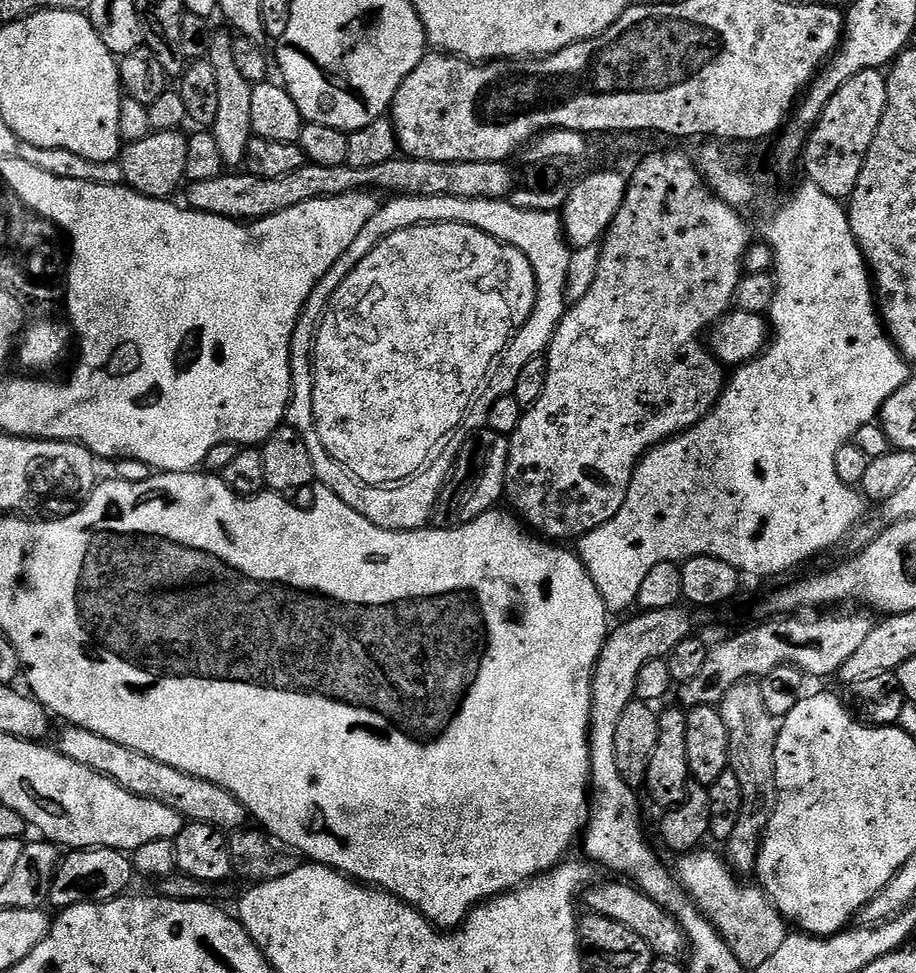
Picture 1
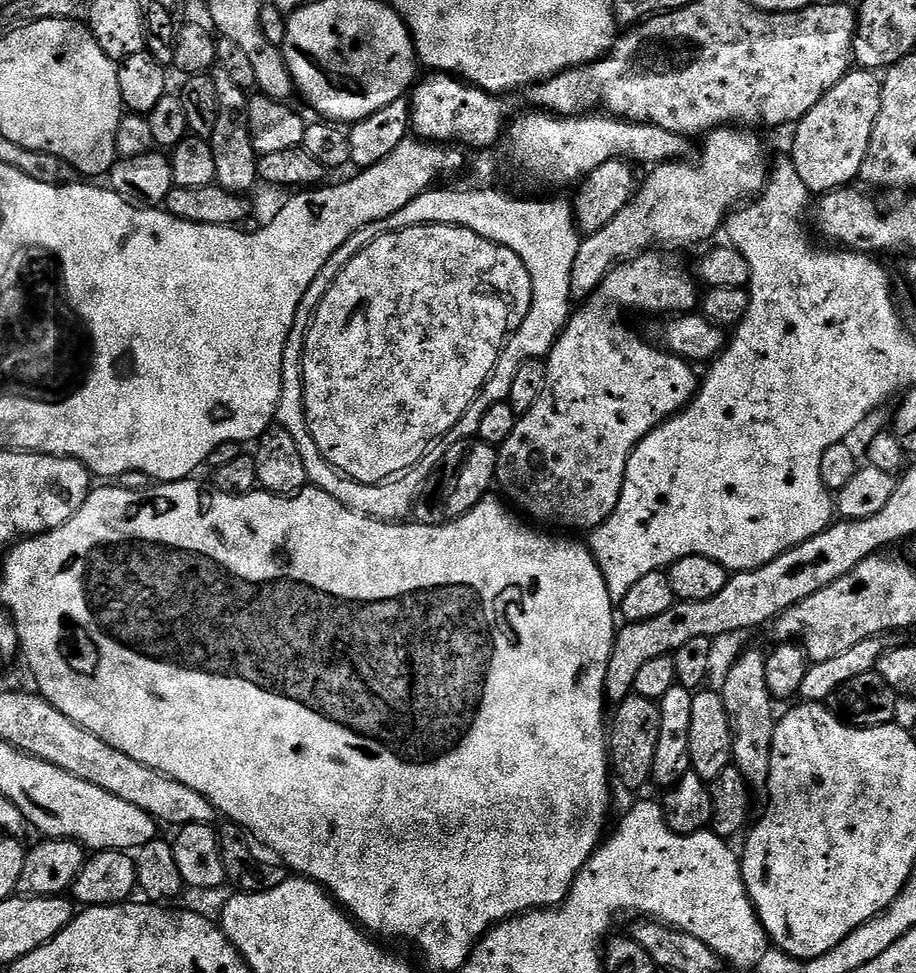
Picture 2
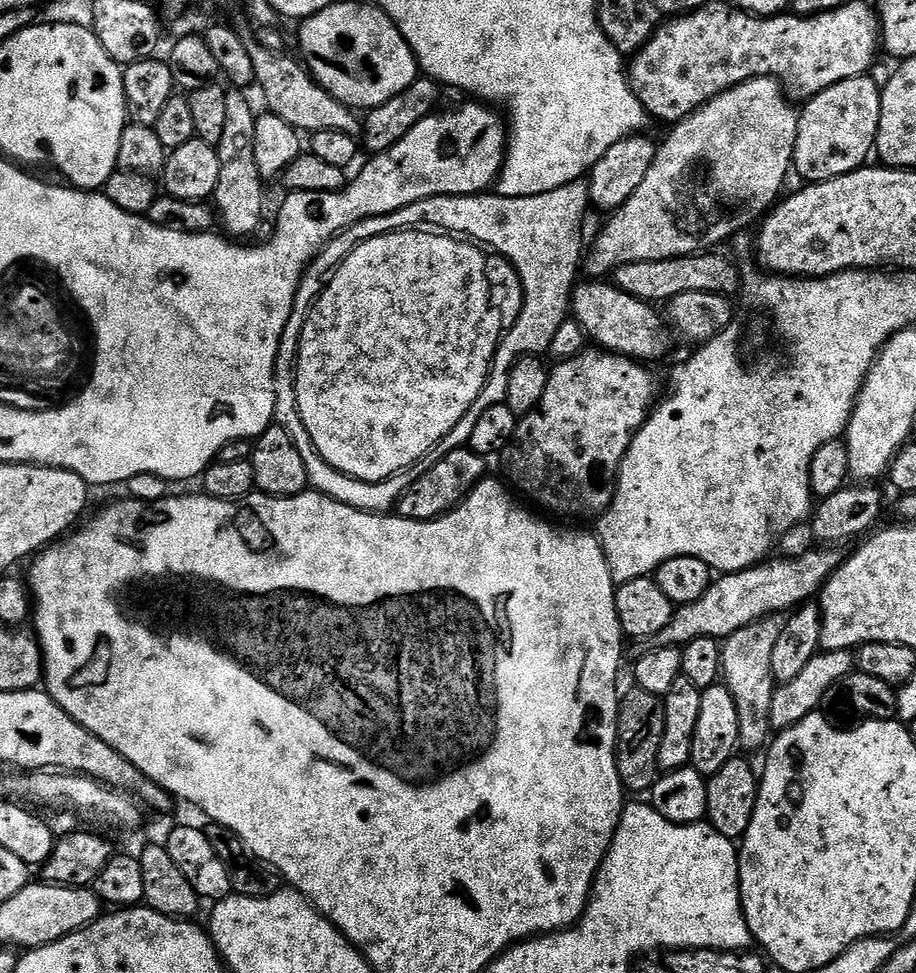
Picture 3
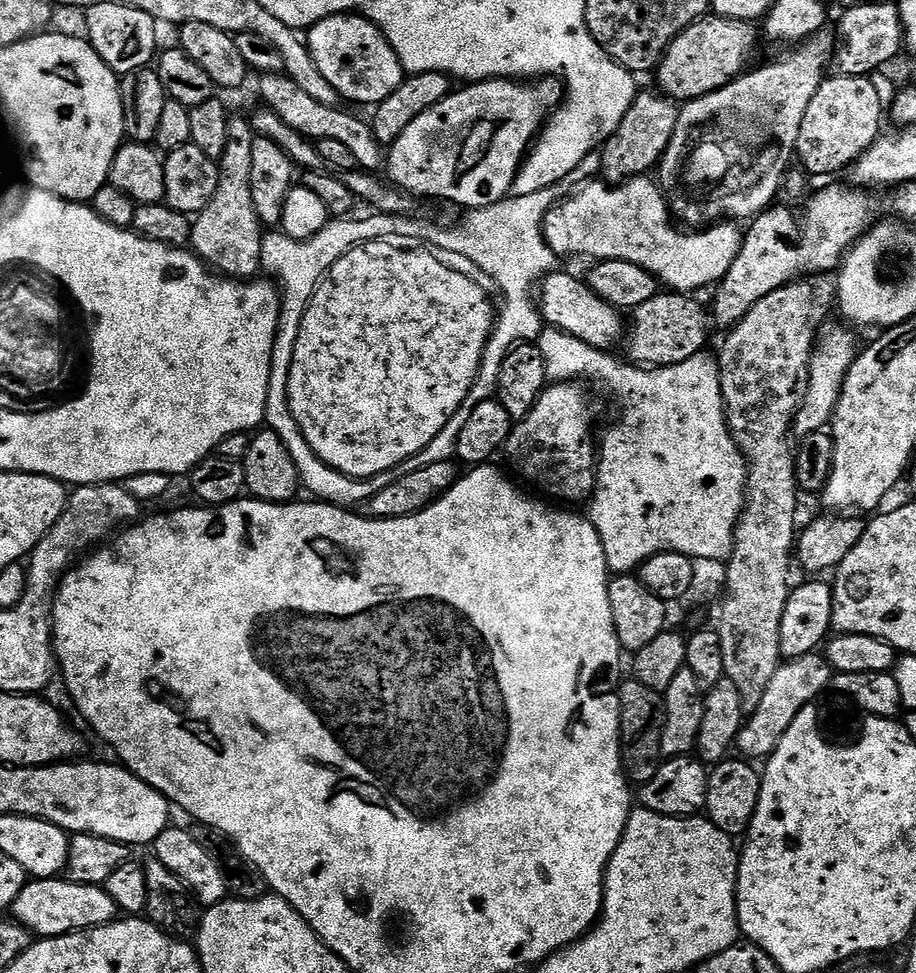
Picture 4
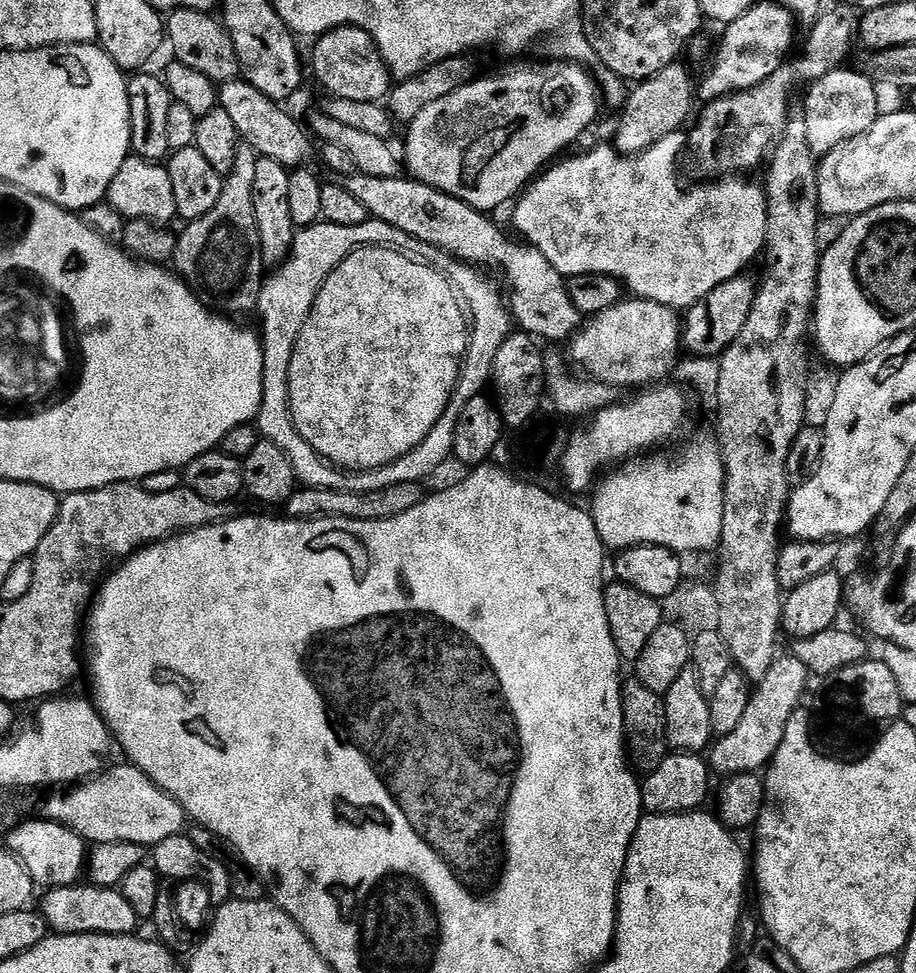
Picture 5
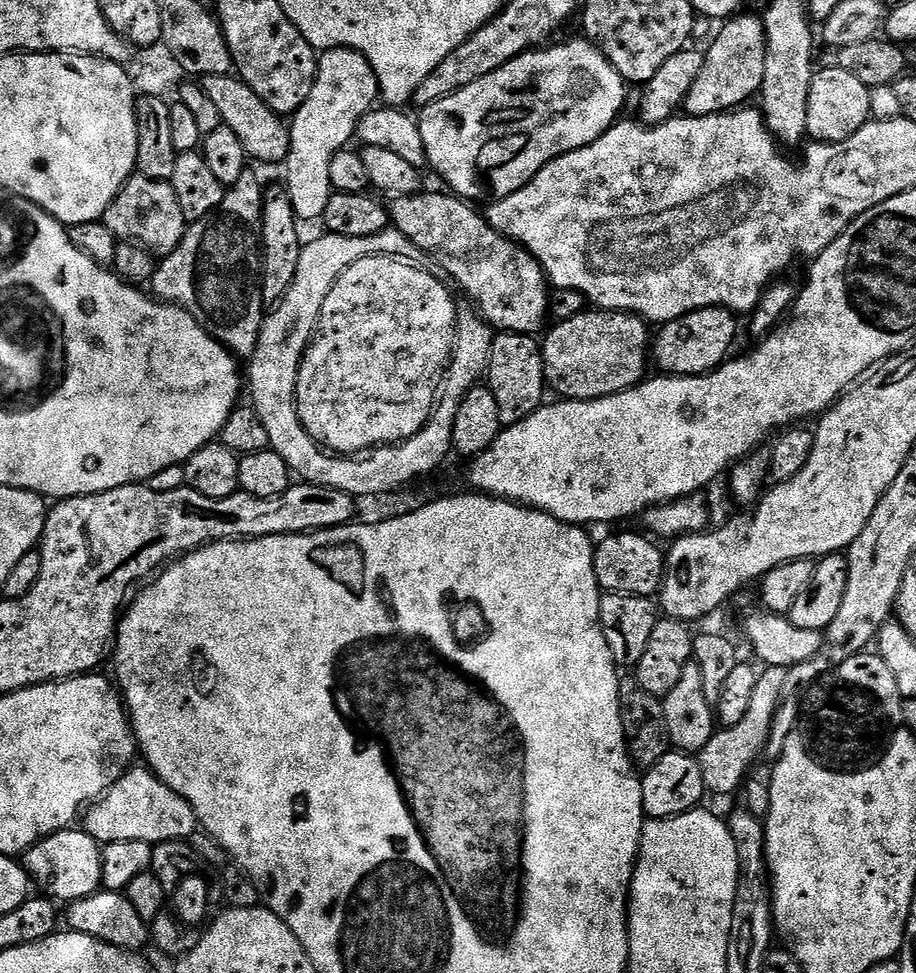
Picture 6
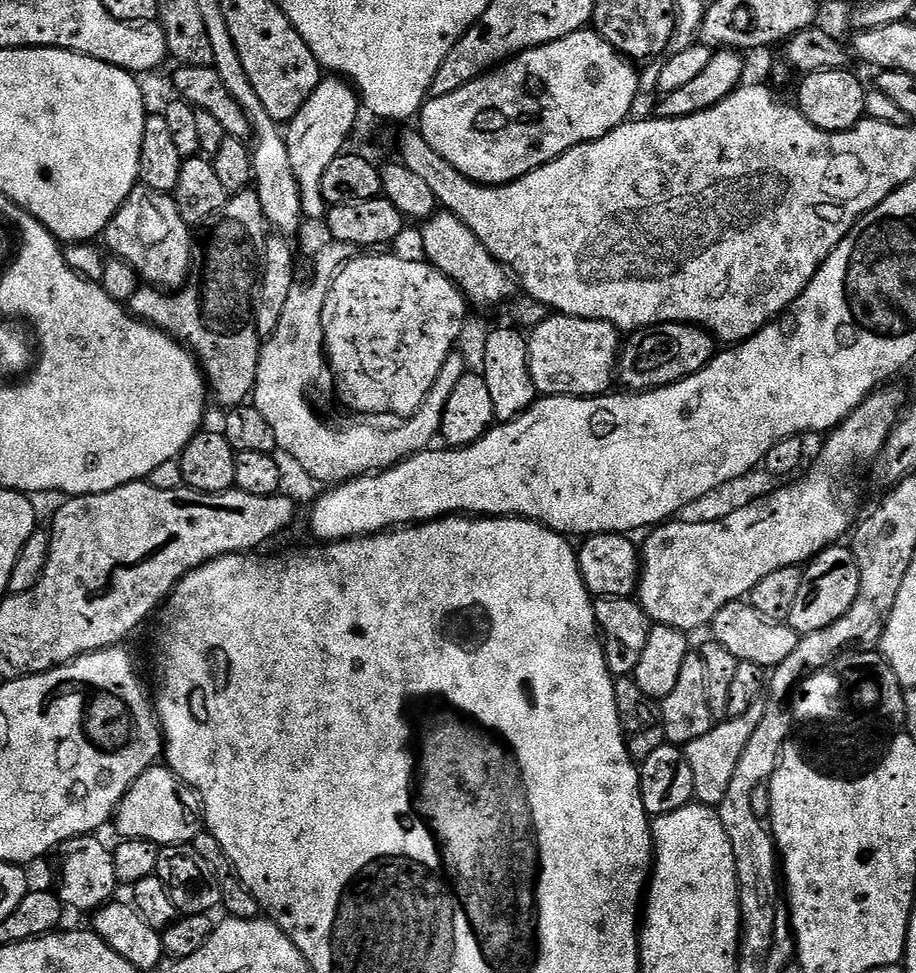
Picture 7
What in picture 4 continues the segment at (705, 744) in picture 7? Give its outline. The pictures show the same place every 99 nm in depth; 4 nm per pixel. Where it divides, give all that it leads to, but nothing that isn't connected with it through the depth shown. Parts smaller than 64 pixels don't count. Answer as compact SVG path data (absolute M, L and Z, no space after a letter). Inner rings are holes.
M820 654L784 660L780 669L774 674L774 678L770 678L770 686L766 686L766 694L762 694L762 702L758 702L758 706L740 727L735 751L752 762L760 759L763 761L771 756L782 734L786 734L790 722L794 722L794 718L802 714L807 704L815 704L819 700L820 695L828 689L828 683L832 681L833 675L827 659Z

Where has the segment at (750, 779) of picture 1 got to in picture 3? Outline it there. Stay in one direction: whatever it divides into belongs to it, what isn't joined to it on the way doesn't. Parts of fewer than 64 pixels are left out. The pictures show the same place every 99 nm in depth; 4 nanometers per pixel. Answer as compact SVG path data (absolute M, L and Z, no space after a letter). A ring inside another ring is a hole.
M772 618L755 620L742 626L722 644L724 650L720 667L722 682L728 687L730 694L734 694L734 706L738 706L740 748L745 753L756 752L760 747L763 749L774 732L770 722L770 702L778 685L776 679L772 677L770 661L774 654L774 642L778 642L781 629L781 625L775 624L776 622Z

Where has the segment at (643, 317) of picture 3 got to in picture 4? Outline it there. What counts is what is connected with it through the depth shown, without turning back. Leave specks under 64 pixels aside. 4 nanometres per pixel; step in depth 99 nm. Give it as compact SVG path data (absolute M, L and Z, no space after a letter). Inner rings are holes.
M557 270L544 277L538 288L538 307L545 325L574 334L574 338L582 338L582 342L595 348L612 350L619 340L621 343L625 339L625 313L600 298L580 276Z

